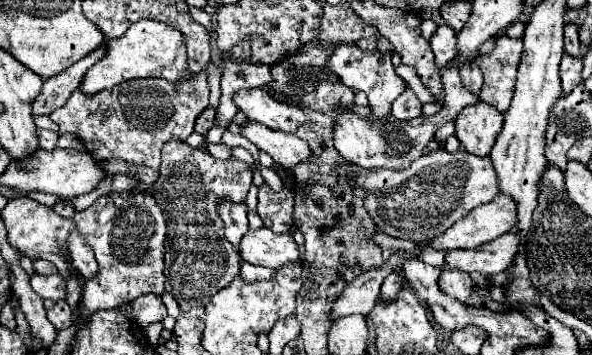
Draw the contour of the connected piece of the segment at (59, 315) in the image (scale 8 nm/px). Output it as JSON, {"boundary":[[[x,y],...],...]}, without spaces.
{"boundary":[[[57,301],[53,309],[47,311],[47,319],[55,325],[57,331],[63,331],[67,327],[71,327],[71,309],[65,301]]]}

